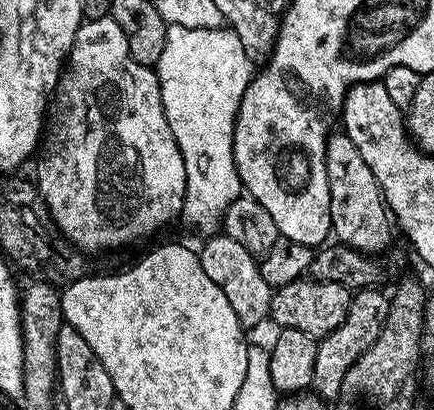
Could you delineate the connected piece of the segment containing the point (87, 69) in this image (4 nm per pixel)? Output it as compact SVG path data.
M111 17L91 19L82 22L77 30L73 48L69 50L67 66L62 70L61 78L57 80L57 90L52 92L51 102L47 107L47 122L43 128L43 142L39 147L41 160L37 163L35 182L45 203L49 206L49 214L57 224L58 232L68 239L74 247L81 248L86 253L92 251L117 251L120 247L129 247L140 239L156 233L160 227L165 227L173 218L182 214L185 205L185 166L179 153L179 145L167 125L167 117L161 100L161 81L158 72L151 67L139 65L135 57L131 57L131 49L127 49L127 37L123 37L123 29L115 25Z

